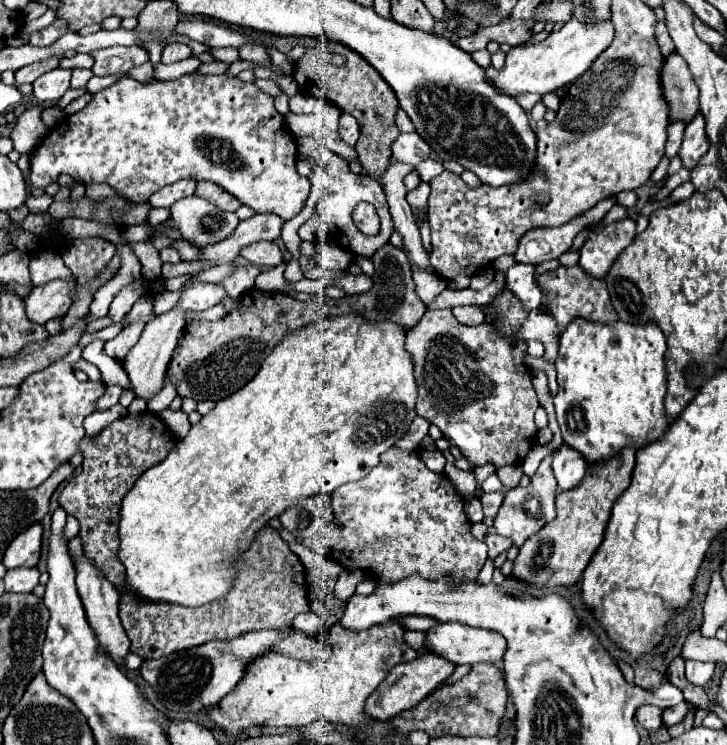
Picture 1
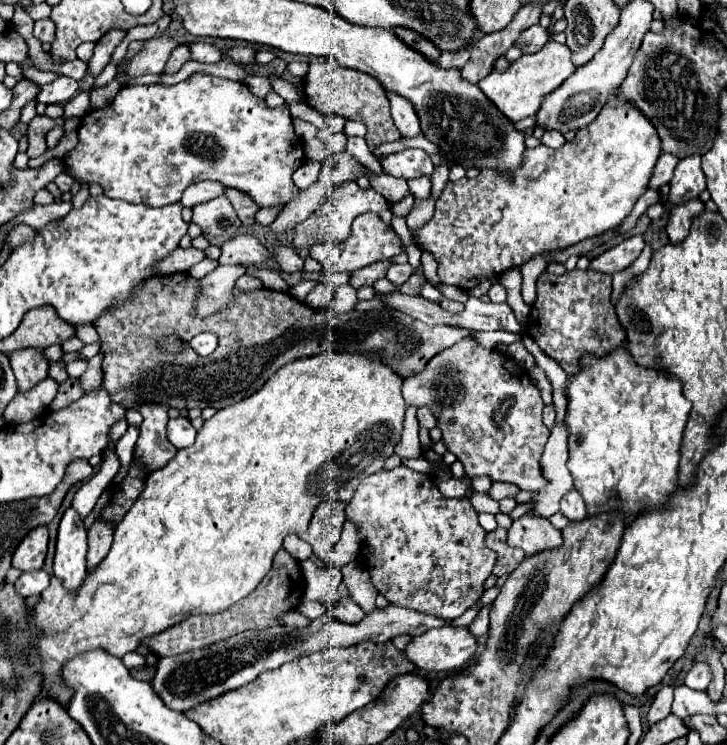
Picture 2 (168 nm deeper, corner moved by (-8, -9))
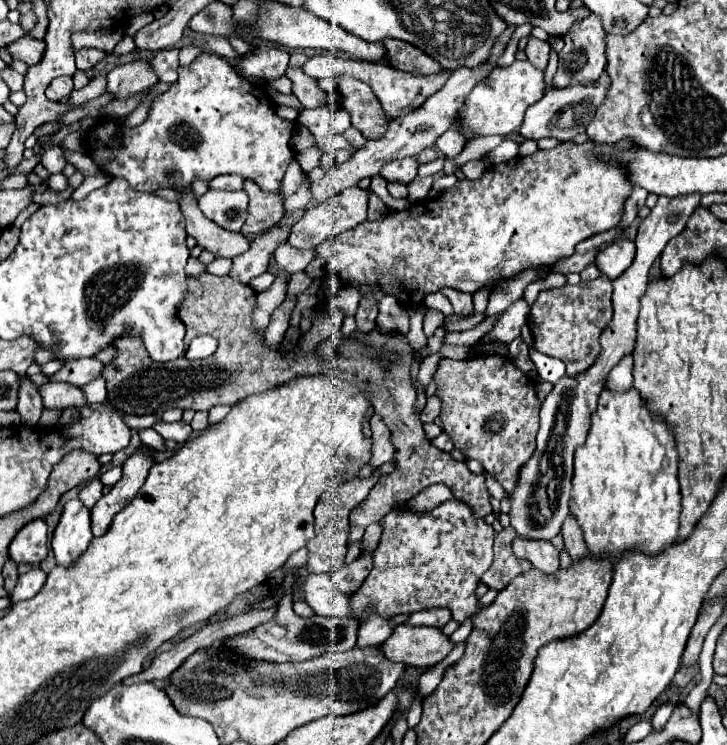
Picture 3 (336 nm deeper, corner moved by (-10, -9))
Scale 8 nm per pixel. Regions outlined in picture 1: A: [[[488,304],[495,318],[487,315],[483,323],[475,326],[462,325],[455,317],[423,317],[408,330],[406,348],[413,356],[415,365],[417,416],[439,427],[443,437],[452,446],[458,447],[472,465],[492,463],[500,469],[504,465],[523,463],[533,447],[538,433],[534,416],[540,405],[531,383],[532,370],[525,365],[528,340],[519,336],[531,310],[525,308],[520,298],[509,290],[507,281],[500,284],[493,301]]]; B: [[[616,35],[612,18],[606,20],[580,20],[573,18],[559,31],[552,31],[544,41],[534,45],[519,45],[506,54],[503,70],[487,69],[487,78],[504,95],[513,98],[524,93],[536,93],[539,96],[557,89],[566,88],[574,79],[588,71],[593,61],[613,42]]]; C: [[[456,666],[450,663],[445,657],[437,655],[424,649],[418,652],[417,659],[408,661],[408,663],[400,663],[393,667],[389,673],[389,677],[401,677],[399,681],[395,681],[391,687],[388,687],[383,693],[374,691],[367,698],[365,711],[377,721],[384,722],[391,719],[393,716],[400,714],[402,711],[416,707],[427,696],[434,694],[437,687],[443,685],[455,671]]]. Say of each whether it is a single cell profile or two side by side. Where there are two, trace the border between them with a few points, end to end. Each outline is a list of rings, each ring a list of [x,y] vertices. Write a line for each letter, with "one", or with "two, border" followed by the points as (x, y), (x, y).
A: one
B: one
C: one

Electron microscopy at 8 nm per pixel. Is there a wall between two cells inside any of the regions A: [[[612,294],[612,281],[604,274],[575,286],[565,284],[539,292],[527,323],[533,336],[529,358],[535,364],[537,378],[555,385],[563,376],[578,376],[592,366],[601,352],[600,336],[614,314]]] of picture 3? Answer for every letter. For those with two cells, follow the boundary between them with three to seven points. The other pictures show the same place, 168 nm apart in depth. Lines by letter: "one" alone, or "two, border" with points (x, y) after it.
A: two, border (531, 345), (547, 355), (558, 358), (564, 364), (566, 374)

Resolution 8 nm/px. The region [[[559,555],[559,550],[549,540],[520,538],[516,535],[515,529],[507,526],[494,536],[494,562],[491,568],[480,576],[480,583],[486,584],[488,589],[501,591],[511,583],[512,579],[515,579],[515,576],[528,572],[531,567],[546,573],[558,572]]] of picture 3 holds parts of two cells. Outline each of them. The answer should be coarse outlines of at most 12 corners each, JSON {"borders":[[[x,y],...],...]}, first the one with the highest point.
{"borders":[[[507,526],[494,536],[494,562],[480,576],[501,591],[515,576],[531,570],[512,549],[516,531]],[[515,535],[517,558],[546,573],[560,569],[559,550],[549,540]]]}

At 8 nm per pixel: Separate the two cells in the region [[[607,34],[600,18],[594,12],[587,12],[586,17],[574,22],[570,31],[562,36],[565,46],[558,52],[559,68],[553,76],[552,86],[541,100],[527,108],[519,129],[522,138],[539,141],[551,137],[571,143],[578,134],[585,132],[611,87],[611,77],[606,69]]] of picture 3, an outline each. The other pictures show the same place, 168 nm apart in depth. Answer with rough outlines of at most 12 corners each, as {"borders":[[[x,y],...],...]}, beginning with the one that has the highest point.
{"borders":[[[594,12],[562,36],[554,88],[606,70],[607,34]],[[591,83],[551,86],[525,112],[524,139],[573,141],[607,96]]]}

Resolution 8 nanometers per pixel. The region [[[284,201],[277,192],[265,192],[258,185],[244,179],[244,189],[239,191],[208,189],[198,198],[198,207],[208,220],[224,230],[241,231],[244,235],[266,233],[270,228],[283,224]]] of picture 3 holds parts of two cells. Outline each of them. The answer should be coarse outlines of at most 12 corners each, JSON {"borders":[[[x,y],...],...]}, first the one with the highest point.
{"borders":[[[244,179],[244,235],[283,224],[284,201]],[[208,189],[198,207],[224,230],[239,232],[248,197],[239,191]]]}

